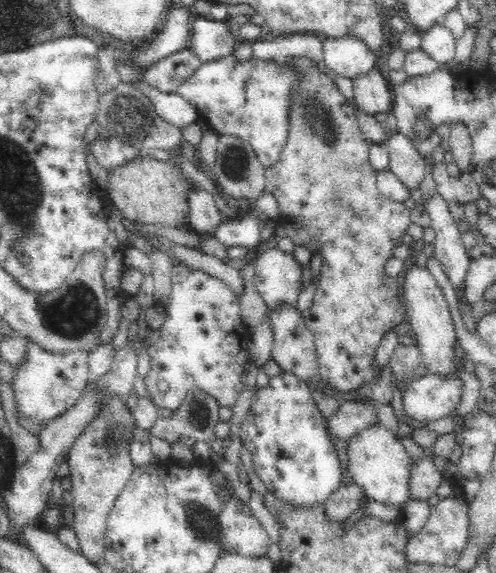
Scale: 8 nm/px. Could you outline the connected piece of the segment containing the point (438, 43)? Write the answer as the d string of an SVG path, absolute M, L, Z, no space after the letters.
M434 24L429 30L421 32L420 36L420 49L436 63L446 63L454 58L456 39L443 24Z

